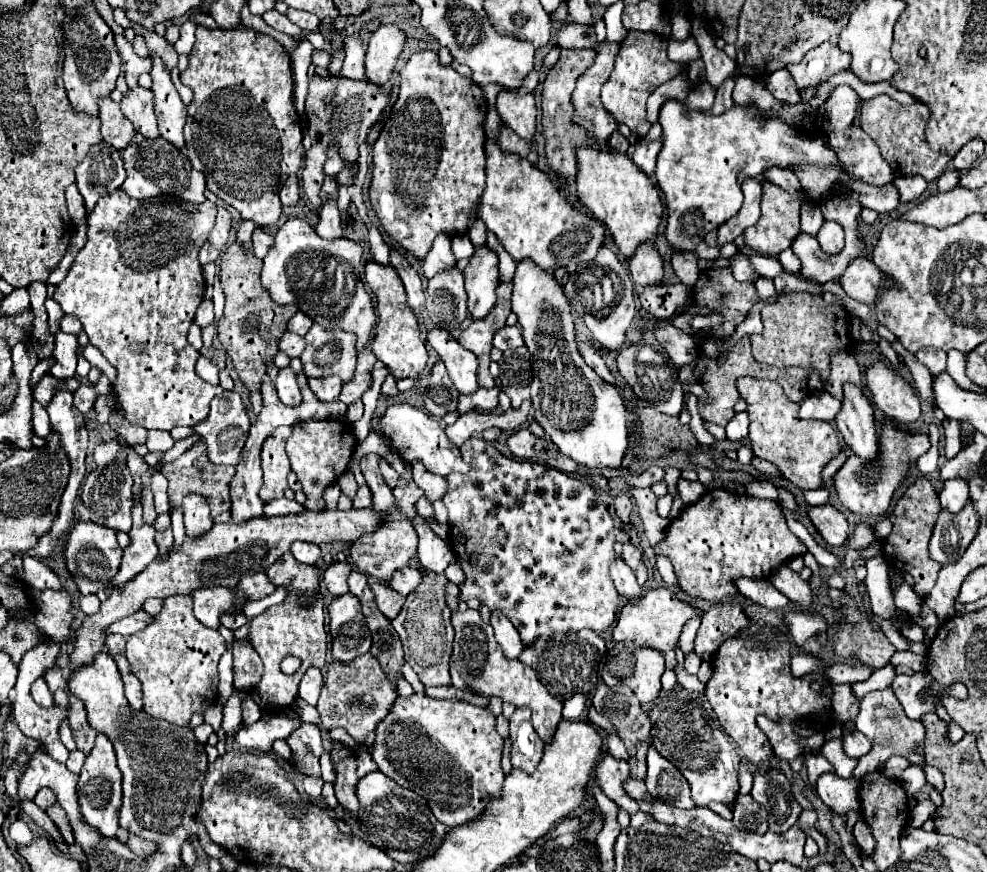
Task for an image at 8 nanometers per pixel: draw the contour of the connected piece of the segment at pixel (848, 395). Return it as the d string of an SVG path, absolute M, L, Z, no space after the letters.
M844 385L842 409L836 415L836 427L844 443L864 461L878 461L878 435L874 427L874 407L854 385Z

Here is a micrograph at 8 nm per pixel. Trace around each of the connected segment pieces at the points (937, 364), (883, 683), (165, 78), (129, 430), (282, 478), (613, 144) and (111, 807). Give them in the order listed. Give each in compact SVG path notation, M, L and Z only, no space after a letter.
M922 347L920 351L914 353L914 357L916 357L916 361L924 363L932 375L938 375L946 369L946 353L938 351L934 347Z
M884 665L882 669L876 669L866 681L852 685L854 697L860 701L866 693L870 693L874 689L886 689L886 687L890 687L892 679L894 679L894 667L892 665Z
M152 57L150 75L152 75L152 91L154 91L154 111L158 117L160 135L180 151L186 151L184 125L186 125L188 107L182 105L184 101L180 99L170 79L170 71L162 65L160 59Z
M110 393L110 407L112 407L112 417L108 421L108 425L130 445L138 445L138 443L146 443L146 437L148 437L148 431L144 427L134 427L134 425L120 425L120 409L114 401L114 395Z
M278 427L262 445L262 471L264 471L264 485L260 489L260 499L264 503L284 497L288 489L286 477L290 475L290 461L284 451L288 437L292 435L292 427Z
M617 130L609 138L609 146L612 149L619 150L618 152L625 153L628 150L630 143L628 139Z
M98 733L96 745L90 751L78 779L78 803L84 823L94 827L102 837L116 839L118 831L118 813L122 805L122 773L116 769L116 755L110 739L104 733Z

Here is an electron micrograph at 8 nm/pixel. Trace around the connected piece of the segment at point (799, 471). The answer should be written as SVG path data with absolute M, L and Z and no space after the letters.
M740 377L738 379L738 391L742 399L748 401L748 413L750 413L750 447L756 457L766 459L774 463L782 477L800 487L806 489L822 489L822 469L840 453L842 445L834 431L834 427L826 421L814 421L814 419L800 419L798 417L798 403L792 403L782 387L776 381L768 379L756 379L756 377Z

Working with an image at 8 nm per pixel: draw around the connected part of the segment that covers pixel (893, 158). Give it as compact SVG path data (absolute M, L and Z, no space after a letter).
M878 95L862 103L862 129L874 139L880 147L882 157L888 161L896 177L904 175L922 175L926 181L938 179L946 165L950 163L950 155L944 151L932 151L926 141L926 125L930 119L930 109L922 103L902 105L888 95Z

